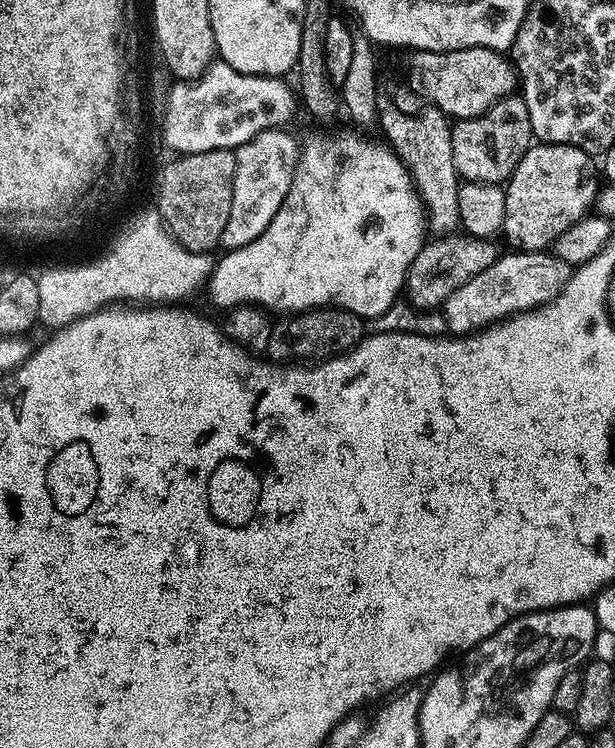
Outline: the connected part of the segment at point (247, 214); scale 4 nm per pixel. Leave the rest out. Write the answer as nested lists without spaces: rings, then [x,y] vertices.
[[[281,128],[260,132],[250,138],[250,142],[235,149],[234,198],[230,202],[230,222],[226,222],[226,230],[222,230],[219,243],[221,249],[246,246],[254,242],[254,238],[258,238],[258,234],[262,234],[266,226],[270,226],[296,177],[301,151],[301,145],[296,145],[295,138],[288,130]]]

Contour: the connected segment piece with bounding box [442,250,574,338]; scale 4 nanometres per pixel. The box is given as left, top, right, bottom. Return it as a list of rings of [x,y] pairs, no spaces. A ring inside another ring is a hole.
[[[515,250],[501,255],[482,274],[474,274],[470,282],[458,286],[442,306],[448,323],[448,332],[453,337],[464,338],[479,333],[489,326],[498,325],[517,313],[530,313],[541,305],[548,305],[571,279],[573,265],[562,262],[551,251],[518,252]]]

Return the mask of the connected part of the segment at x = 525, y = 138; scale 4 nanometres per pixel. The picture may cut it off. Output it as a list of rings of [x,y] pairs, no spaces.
[[[519,94],[503,96],[482,114],[452,124],[454,166],[457,176],[464,182],[503,185],[533,143],[530,110],[526,110],[524,97]]]

